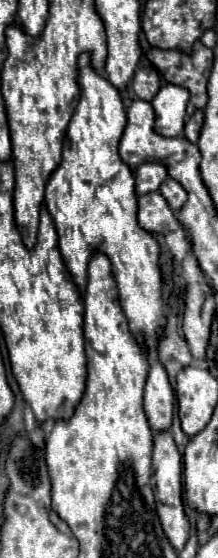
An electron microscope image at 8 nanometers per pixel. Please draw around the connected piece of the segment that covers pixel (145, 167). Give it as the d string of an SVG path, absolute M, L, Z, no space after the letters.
M142 163L136 167L134 177L136 177L136 193L144 195L156 191L160 183L168 177L168 171L160 163Z

